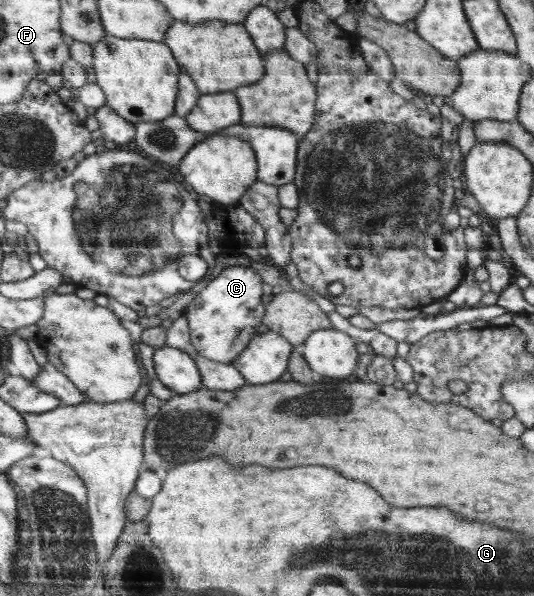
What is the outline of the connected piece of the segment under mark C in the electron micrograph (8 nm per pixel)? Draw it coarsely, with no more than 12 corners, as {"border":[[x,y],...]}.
{"border":[[228,267],[186,308],[198,353],[234,363],[266,316],[252,267]]}

